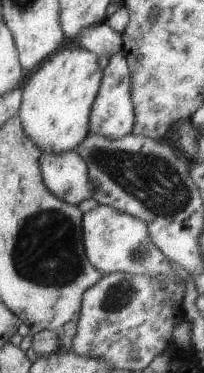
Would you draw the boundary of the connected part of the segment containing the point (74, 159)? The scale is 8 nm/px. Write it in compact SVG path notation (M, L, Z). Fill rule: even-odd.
M75 150L62 154L41 152L39 163L44 184L60 200L78 205L92 198L94 186L88 176L88 167Z

